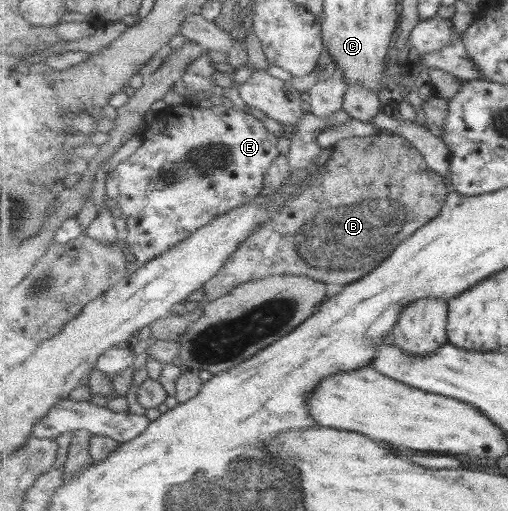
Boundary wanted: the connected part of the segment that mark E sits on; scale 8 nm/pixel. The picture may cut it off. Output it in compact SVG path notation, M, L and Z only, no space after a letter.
M186 102L166 106L155 113L155 119L141 132L142 144L127 159L113 165L106 176L106 196L112 198L126 221L126 242L139 266L162 256L168 249L215 219L238 207L252 203L264 188L266 170L280 156L278 137L260 119L227 102L212 107L196 108Z

